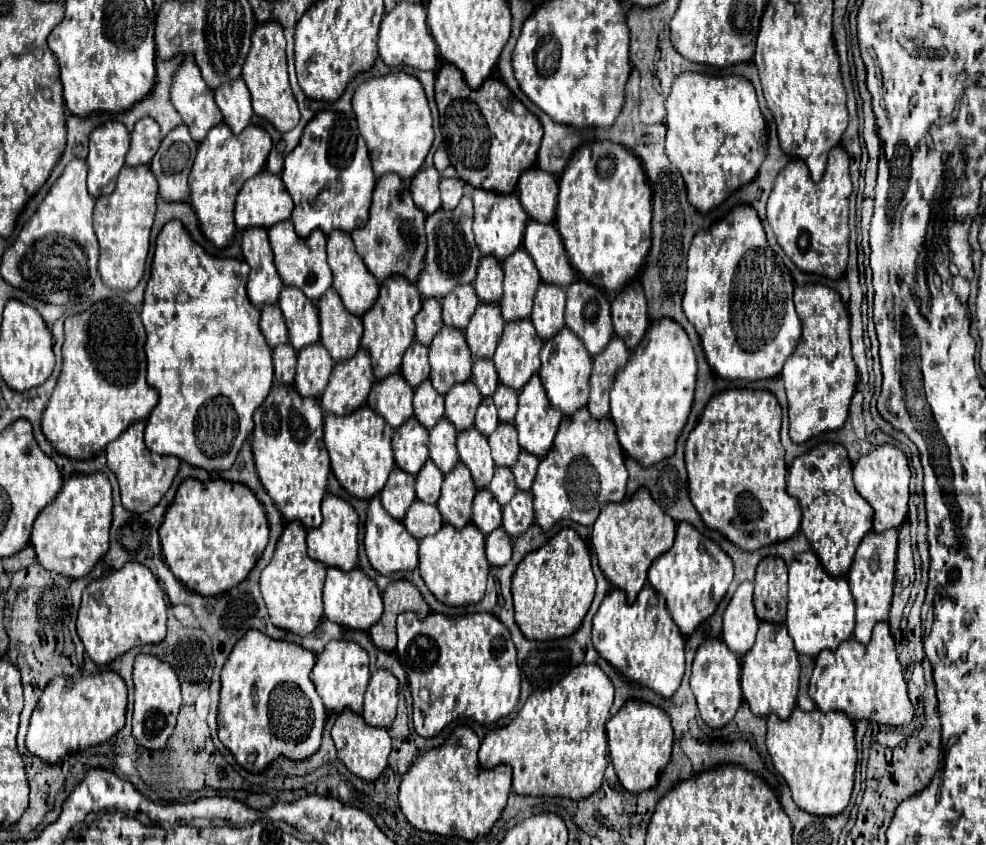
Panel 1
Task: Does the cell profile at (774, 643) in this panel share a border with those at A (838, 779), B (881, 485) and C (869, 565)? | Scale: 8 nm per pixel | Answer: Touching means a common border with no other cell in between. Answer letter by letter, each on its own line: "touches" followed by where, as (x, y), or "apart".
A: touches (779, 716)
B: apart
C: apart

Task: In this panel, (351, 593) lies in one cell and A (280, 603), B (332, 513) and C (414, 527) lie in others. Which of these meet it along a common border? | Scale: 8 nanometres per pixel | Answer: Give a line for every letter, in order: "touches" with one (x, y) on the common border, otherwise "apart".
A: touches (321, 592)
B: touches (342, 568)
C: apart

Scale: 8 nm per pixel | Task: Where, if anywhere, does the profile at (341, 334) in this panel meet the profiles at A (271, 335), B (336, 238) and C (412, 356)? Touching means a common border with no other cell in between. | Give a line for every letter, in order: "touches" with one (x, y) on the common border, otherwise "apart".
A: apart
B: touches (343, 304)
C: apart

